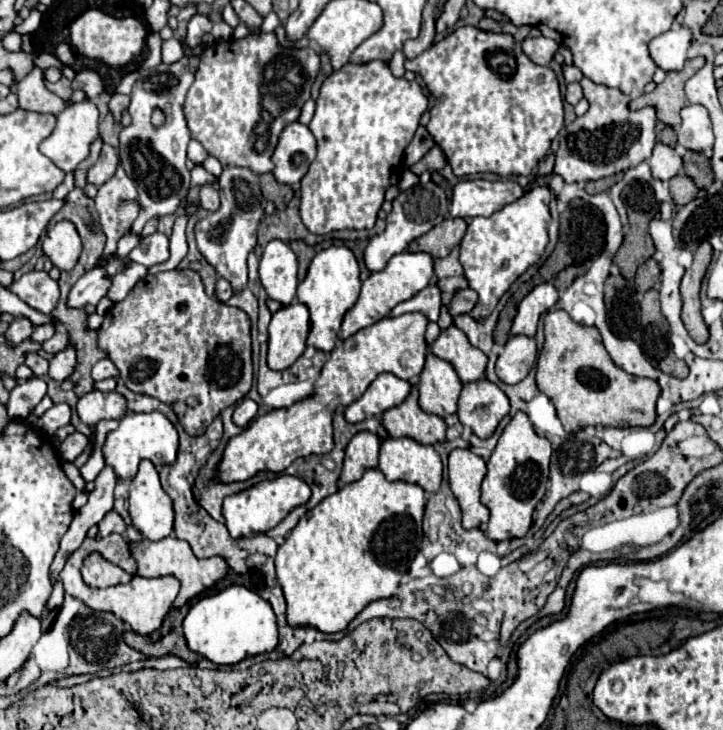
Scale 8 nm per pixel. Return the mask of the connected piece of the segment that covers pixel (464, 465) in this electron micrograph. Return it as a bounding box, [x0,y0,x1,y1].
[448,449,488,529]

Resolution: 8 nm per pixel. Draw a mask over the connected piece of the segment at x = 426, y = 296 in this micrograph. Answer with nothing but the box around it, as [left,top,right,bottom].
[392,285,442,321]

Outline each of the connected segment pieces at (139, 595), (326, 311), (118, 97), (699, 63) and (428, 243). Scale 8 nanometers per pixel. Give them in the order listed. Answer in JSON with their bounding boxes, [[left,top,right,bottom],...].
[[60,533,180,635],[298,247,360,353],[110,93,130,123],[636,57,706,127],[408,219,466,259]]

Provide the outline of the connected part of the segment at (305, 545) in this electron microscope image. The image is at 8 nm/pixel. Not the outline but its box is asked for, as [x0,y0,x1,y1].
[276,469,426,633]

